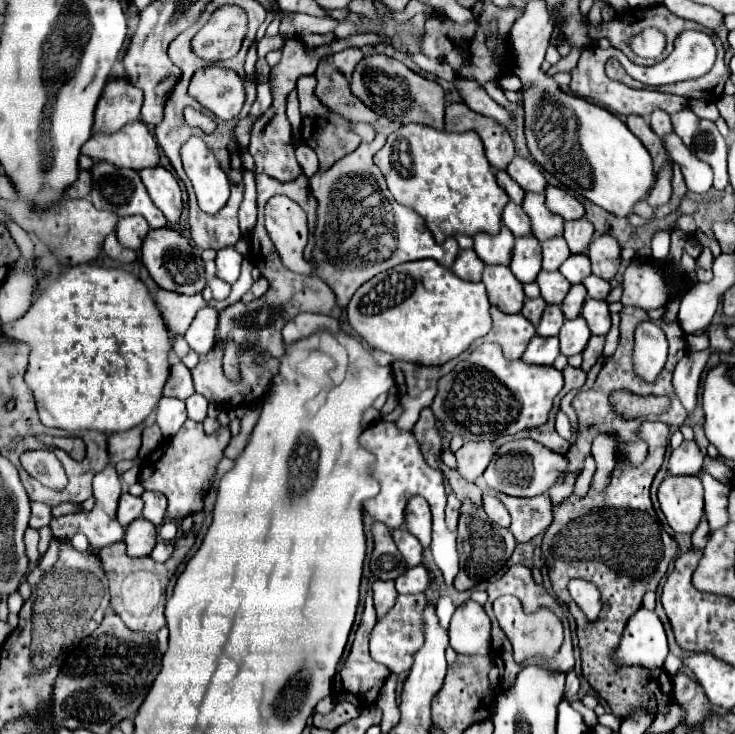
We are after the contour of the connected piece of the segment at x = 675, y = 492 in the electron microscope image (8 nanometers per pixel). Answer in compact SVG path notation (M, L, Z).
M668 476L658 488L660 508L678 534L692 534L704 516L704 496L698 476Z

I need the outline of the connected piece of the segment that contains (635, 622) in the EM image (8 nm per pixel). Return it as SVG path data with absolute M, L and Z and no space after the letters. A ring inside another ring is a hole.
M640 608L630 616L620 640L616 660L626 666L660 668L668 656L668 640L656 612Z

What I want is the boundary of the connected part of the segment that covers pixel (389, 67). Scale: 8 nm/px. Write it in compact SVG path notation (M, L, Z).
M384 54L370 56L370 62L360 62L350 76L350 90L378 116L386 116L400 124L424 124L436 130L444 128L444 90L438 82L412 72L402 62Z

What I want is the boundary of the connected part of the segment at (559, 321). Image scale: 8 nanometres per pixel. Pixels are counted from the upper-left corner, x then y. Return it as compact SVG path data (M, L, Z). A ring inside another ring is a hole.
M546 306L540 324L536 326L538 336L556 336L564 324L564 316L560 306Z

